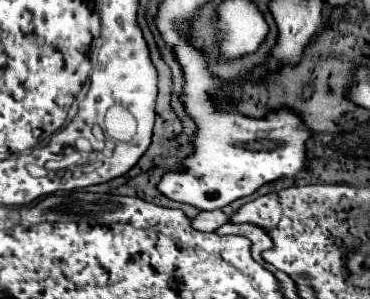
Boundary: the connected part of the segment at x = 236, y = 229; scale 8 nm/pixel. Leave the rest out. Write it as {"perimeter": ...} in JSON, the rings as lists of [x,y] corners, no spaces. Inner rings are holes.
{"perimeter":[[[225,223],[225,225],[221,225],[215,233],[219,233],[219,235],[243,235],[243,237],[247,237],[247,239],[251,241],[251,255],[253,255],[253,259],[255,259],[257,263],[260,263],[267,270],[271,271],[276,278],[277,275],[287,275],[261,259],[261,253],[263,253],[265,249],[271,249],[271,247],[273,247],[273,241],[269,239],[269,235],[267,235],[263,229],[257,229],[255,225],[249,225],[249,223],[241,223],[241,225]]]}

